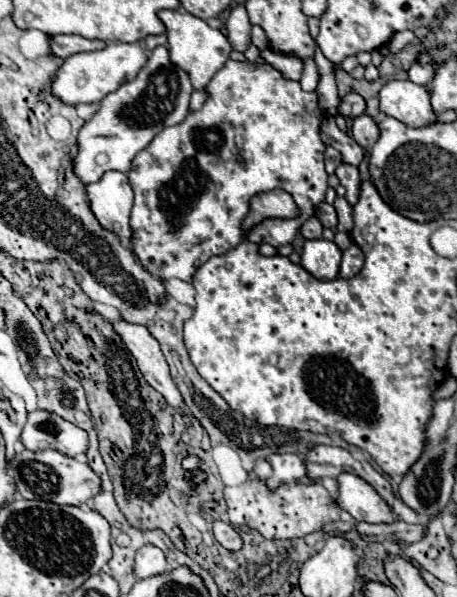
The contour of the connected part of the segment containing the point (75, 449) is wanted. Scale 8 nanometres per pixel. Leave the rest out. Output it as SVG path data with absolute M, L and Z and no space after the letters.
M37 409L27 417L21 443L31 451L55 449L69 457L81 457L87 451L87 433L55 413Z

